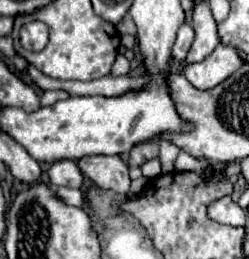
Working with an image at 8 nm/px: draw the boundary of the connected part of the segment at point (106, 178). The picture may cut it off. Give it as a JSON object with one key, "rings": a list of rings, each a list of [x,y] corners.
{"rings":[[[92,155],[82,157],[78,167],[84,177],[96,183],[100,189],[112,189],[116,193],[126,195],[130,189],[128,165],[120,155]]]}

